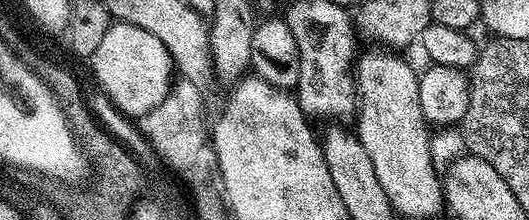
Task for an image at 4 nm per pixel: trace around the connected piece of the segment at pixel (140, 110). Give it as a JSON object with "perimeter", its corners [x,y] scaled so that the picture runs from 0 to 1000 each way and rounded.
{"perimeter":[[[210,100],[204,150],[197,150],[174,255],[176,286],[178,359],[193,391],[187,395],[191,427],[244,532],[274,532],[295,495],[319,423],[333,341],[329,277],[318,223],[310,223],[310,186],[248,105]]]}

